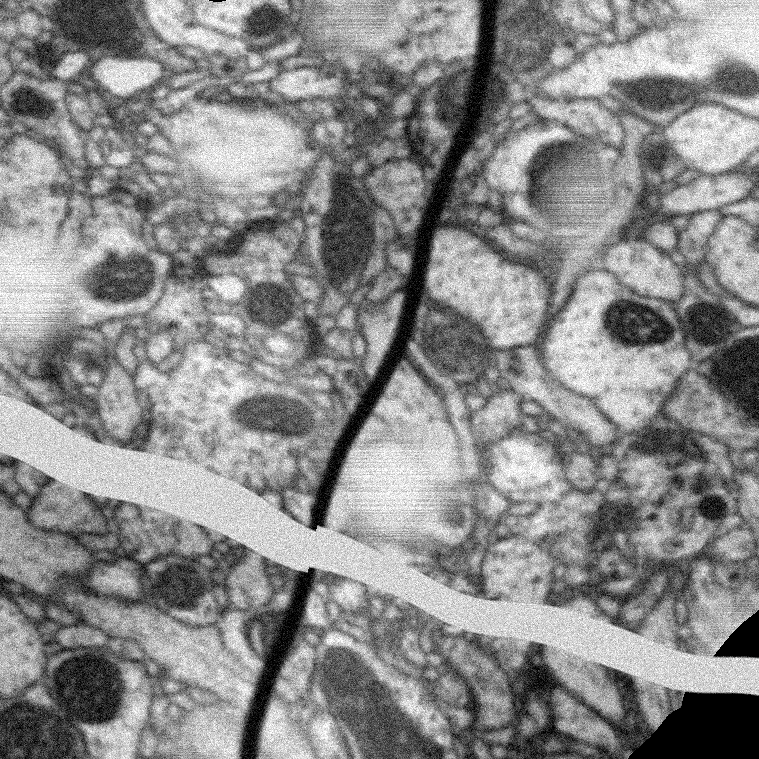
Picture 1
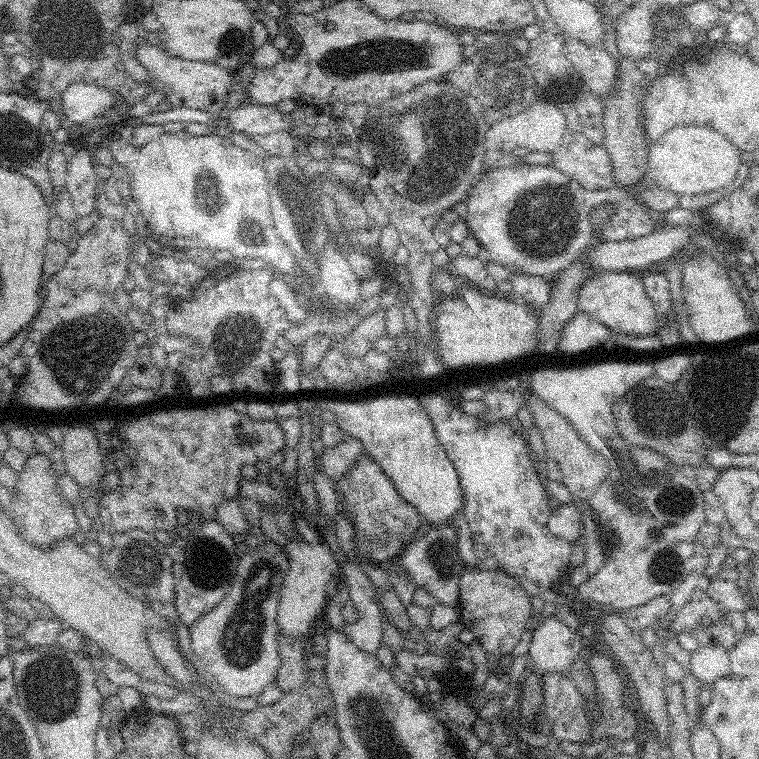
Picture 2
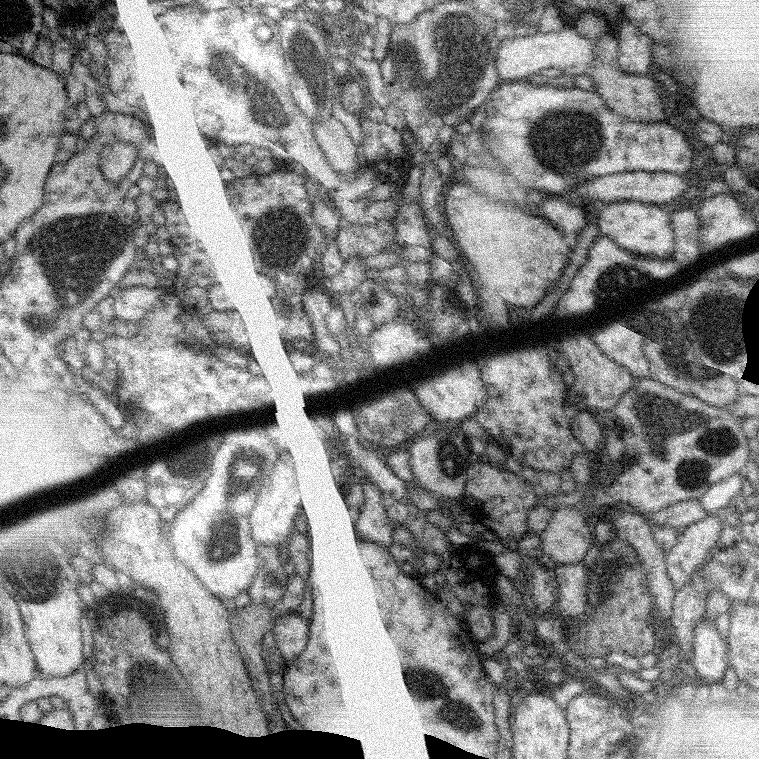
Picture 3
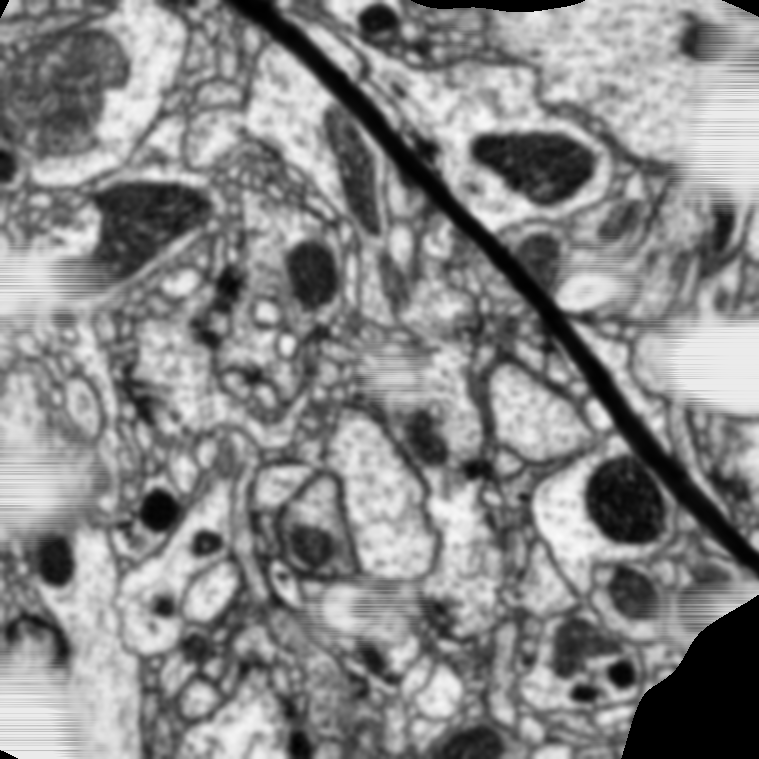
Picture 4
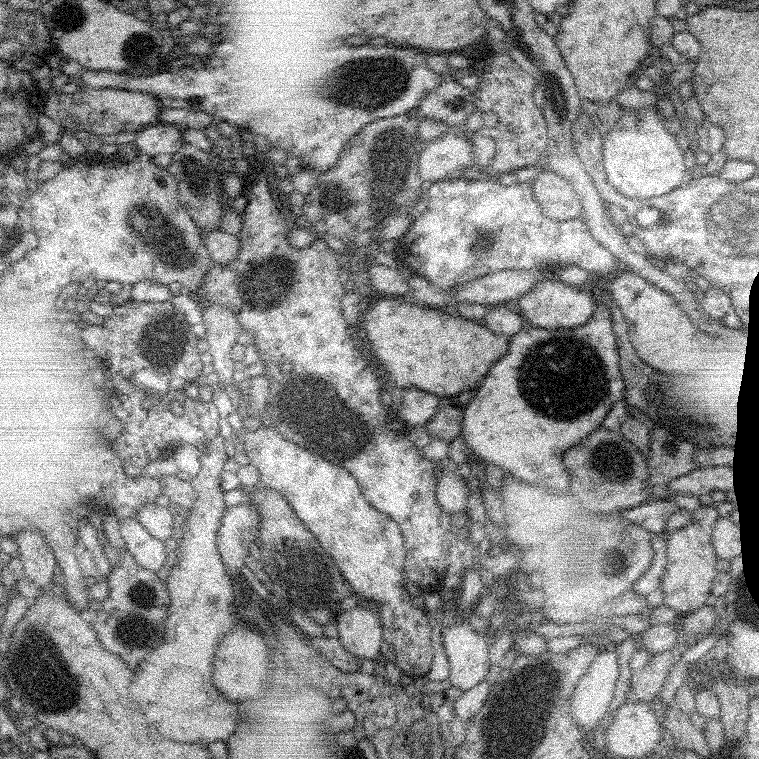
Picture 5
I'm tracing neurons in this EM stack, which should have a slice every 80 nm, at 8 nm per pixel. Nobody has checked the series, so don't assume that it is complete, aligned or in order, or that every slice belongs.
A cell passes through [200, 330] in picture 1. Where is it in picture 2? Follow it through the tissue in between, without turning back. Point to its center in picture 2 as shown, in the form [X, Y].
[143, 375]

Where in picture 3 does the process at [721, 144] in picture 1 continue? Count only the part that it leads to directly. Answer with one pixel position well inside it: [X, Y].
[737, 87]

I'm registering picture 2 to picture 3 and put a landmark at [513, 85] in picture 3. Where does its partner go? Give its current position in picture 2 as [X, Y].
[496, 169]

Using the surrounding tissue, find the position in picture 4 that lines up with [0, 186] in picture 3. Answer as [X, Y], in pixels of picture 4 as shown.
[96, 128]

